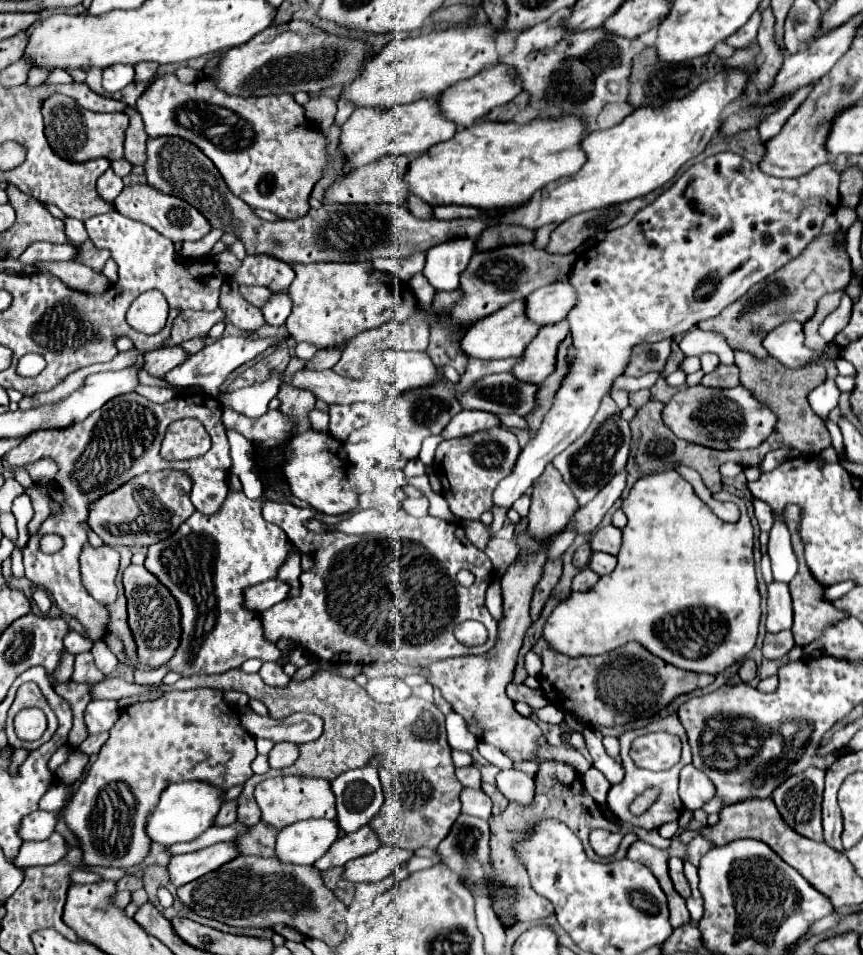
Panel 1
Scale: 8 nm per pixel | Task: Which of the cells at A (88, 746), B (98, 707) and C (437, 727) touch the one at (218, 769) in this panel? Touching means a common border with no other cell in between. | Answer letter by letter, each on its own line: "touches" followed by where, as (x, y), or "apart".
A: touches (101, 747)
B: touches (116, 720)
C: touches (194, 688)

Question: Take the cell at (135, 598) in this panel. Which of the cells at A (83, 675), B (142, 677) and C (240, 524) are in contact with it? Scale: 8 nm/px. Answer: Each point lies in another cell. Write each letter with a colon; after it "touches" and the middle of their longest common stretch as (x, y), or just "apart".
A: apart
B: touches (150, 667)
C: touches (177, 606)

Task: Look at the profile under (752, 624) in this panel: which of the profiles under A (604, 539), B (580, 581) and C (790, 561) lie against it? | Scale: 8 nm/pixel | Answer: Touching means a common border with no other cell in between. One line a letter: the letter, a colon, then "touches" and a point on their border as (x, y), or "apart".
A: touches (621, 541)
B: touches (587, 589)
C: apart

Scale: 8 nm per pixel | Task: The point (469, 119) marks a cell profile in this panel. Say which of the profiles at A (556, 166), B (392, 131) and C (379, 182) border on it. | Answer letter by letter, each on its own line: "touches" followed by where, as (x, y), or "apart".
A: touches (469, 125)
B: touches (442, 116)
C: apart

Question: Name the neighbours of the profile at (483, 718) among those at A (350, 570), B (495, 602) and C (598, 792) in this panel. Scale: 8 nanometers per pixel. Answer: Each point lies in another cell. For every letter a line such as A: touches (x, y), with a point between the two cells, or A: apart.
A: touches (464, 655)
B: touches (502, 599)
C: touches (586, 770)

